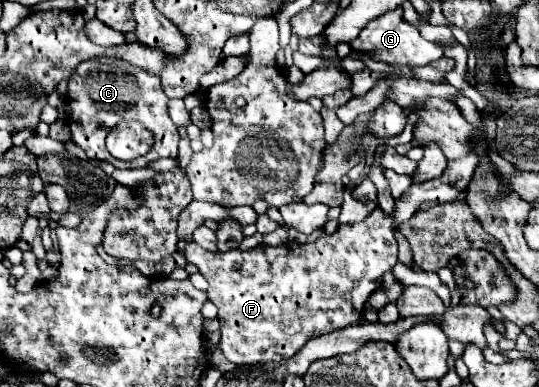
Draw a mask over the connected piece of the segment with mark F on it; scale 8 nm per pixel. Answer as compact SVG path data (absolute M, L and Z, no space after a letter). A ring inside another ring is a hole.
M468 154L460 160L450 160L448 168L440 178L428 180L424 184L412 184L396 200L395 219L386 218L380 208L374 208L358 224L342 224L334 234L322 234L312 244L288 242L282 246L258 246L252 250L228 250L226 254L214 254L200 248L196 242L186 246L186 260L196 264L200 274L208 280L208 300L218 308L220 320L220 350L222 354L238 366L254 366L264 362L280 362L280 358L290 358L296 354L310 338L322 336L350 324L358 322L364 302L380 286L384 272L392 270L398 262L398 246L394 238L394 226L406 222L422 202L452 202L460 192L466 190L476 162L480 156Z

